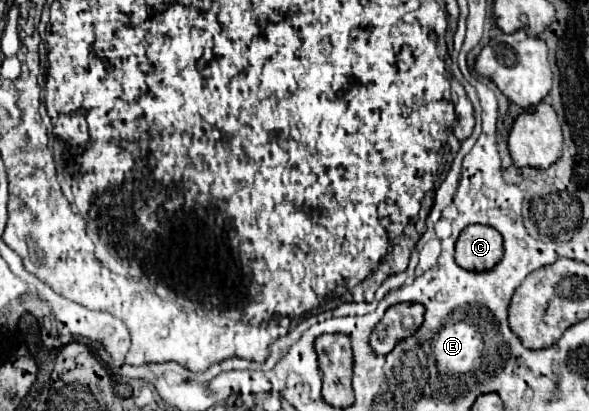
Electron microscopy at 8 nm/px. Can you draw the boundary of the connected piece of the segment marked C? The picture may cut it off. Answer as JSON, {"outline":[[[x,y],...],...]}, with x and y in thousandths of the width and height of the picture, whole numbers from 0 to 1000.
{"outline":[[[793,550],[772,594],[772,637],[789,657],[830,657],[854,618],[854,579],[834,550]]]}

